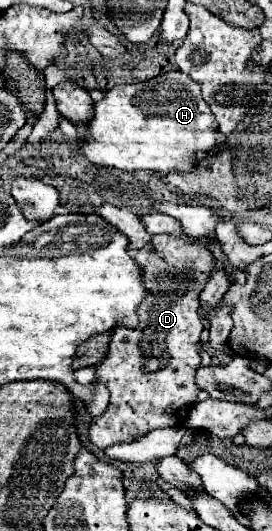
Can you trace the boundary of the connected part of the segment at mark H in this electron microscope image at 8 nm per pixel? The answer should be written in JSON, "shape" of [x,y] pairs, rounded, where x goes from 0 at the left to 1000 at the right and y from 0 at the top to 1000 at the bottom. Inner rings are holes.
{"shape":[[[610,136],[566,151],[507,158],[441,158],[382,173],[382,185],[346,192],[346,218],[331,222],[324,252],[301,256],[294,290],[338,309],[404,313],[456,324],[551,320],[551,324],[699,324],[750,298],[794,282],[801,234],[772,200],[735,177],[735,162],[669,136]]]}

